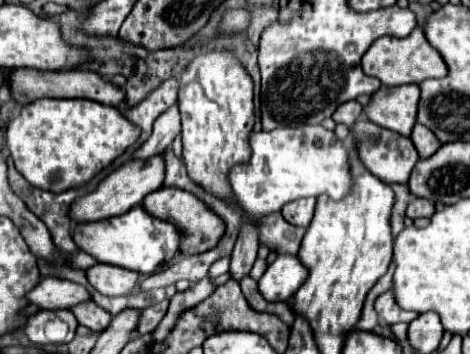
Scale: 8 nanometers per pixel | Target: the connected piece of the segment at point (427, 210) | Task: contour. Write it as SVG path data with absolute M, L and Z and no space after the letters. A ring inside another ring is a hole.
M413 196L409 206L407 206L407 216L409 218L417 218L417 216L433 216L435 212L435 204L429 202L427 198L417 198Z

